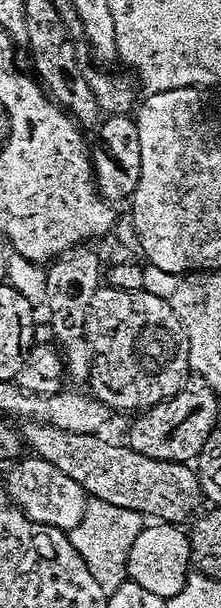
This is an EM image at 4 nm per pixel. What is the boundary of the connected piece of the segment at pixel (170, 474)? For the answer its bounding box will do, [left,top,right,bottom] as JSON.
[21,421,203,524]

